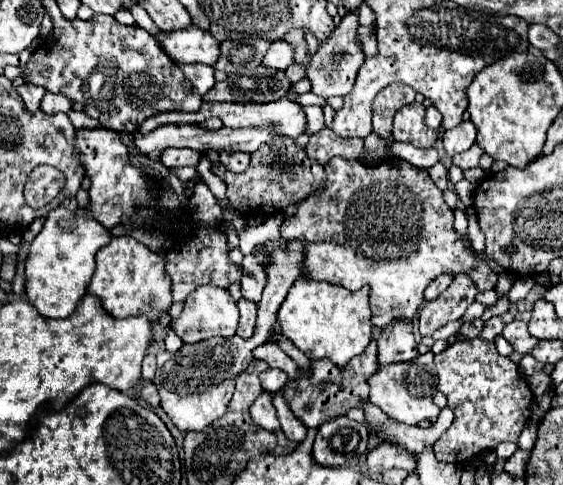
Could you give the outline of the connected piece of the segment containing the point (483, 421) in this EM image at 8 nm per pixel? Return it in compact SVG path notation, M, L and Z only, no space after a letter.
M499 317L485 321L483 331L471 341L459 341L435 355L439 373L439 391L447 397L447 405L455 413L453 425L433 443L433 453L443 463L467 463L501 441L517 443L525 423L531 417L533 391L519 373L517 363L503 357L495 349L495 337L503 331L505 323Z

